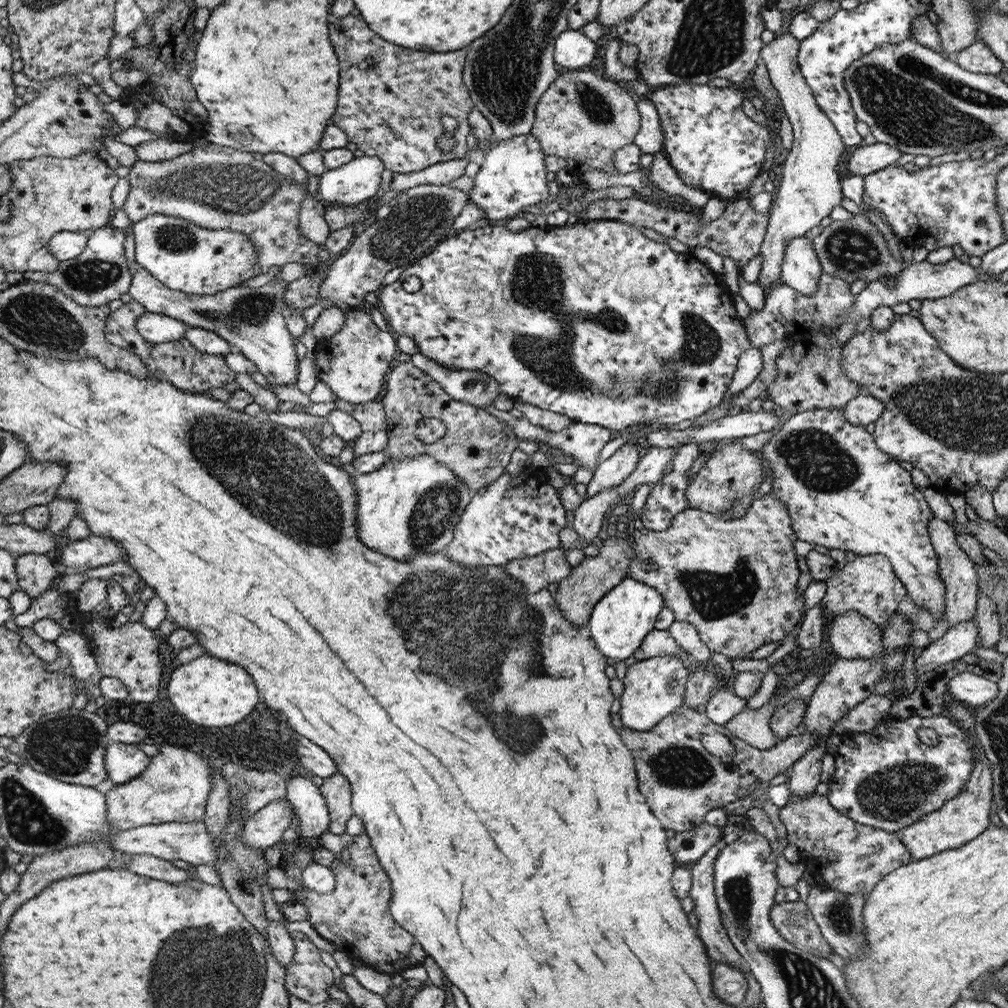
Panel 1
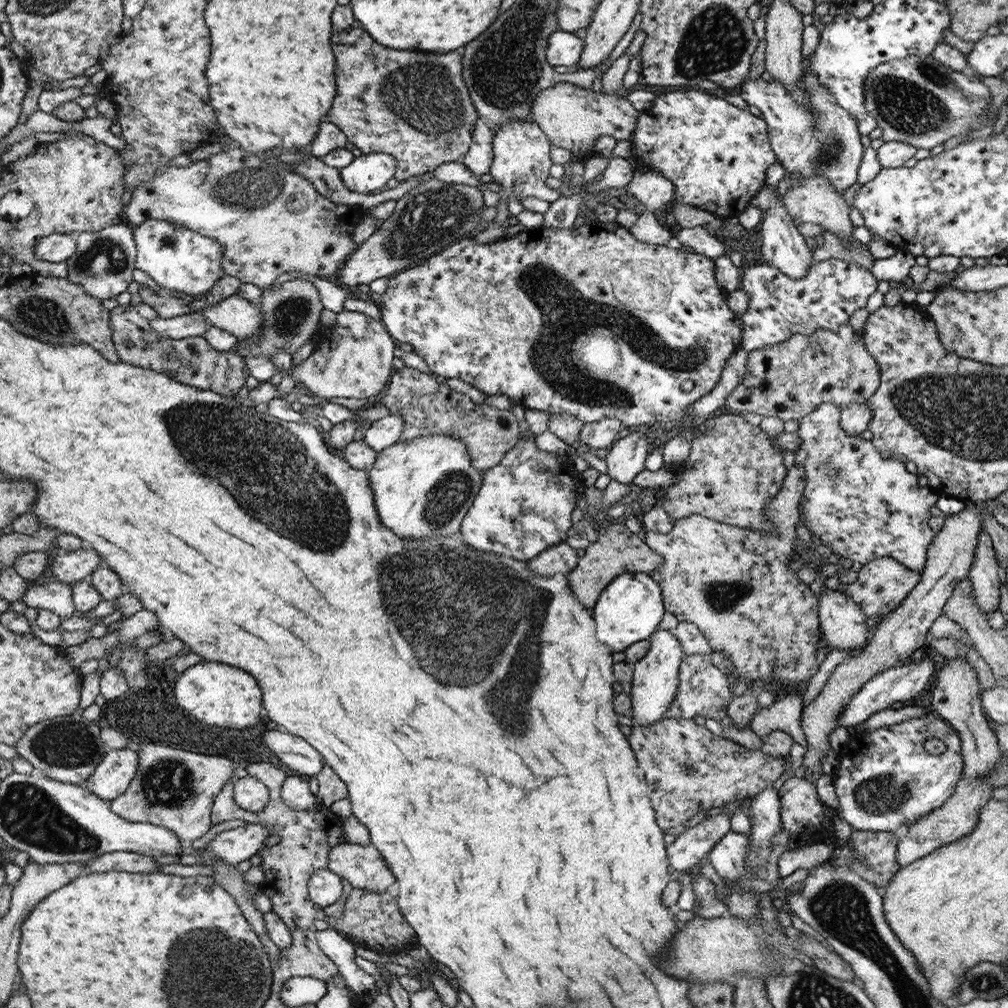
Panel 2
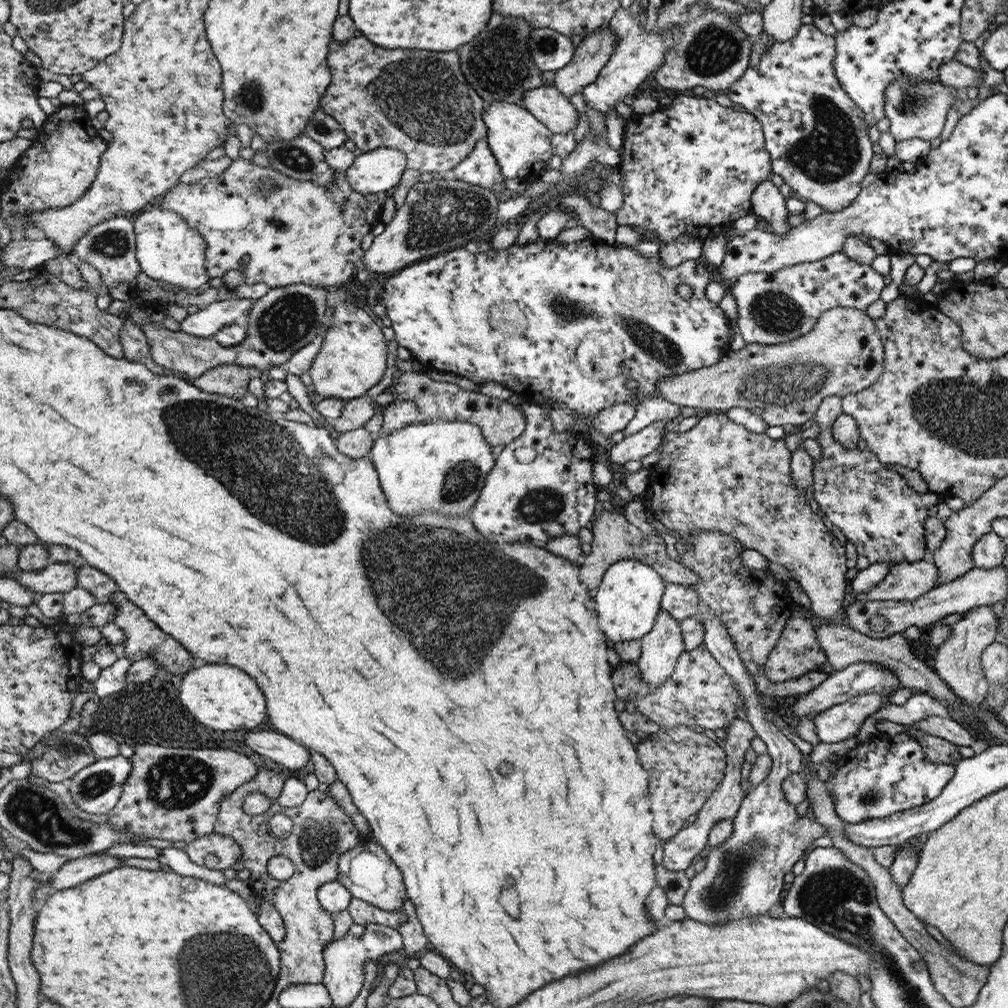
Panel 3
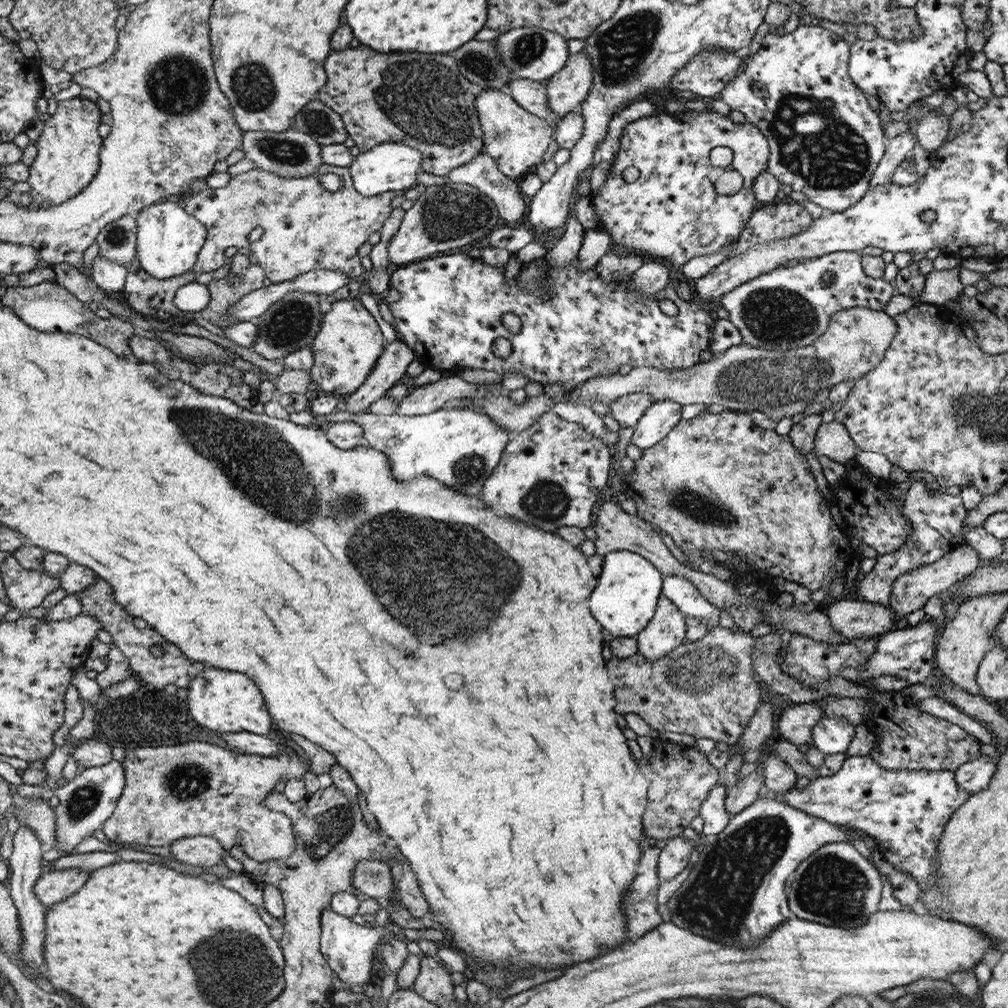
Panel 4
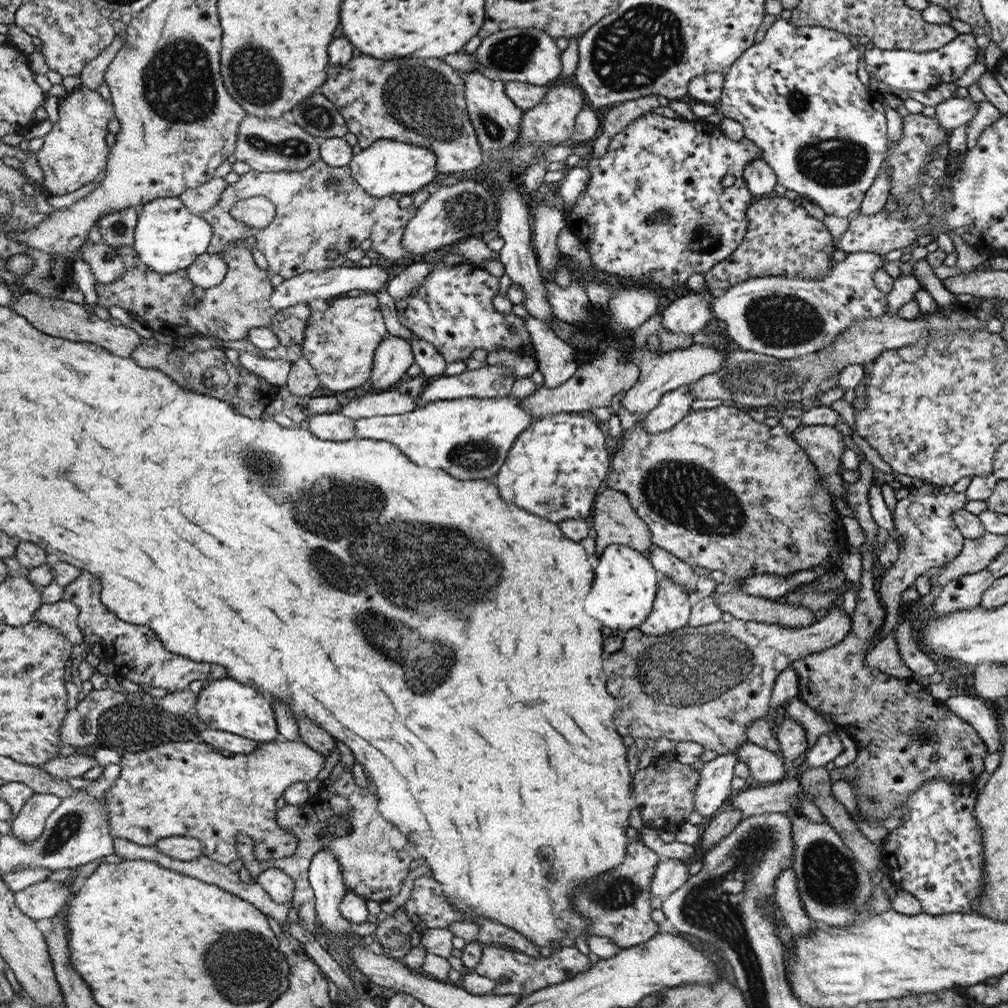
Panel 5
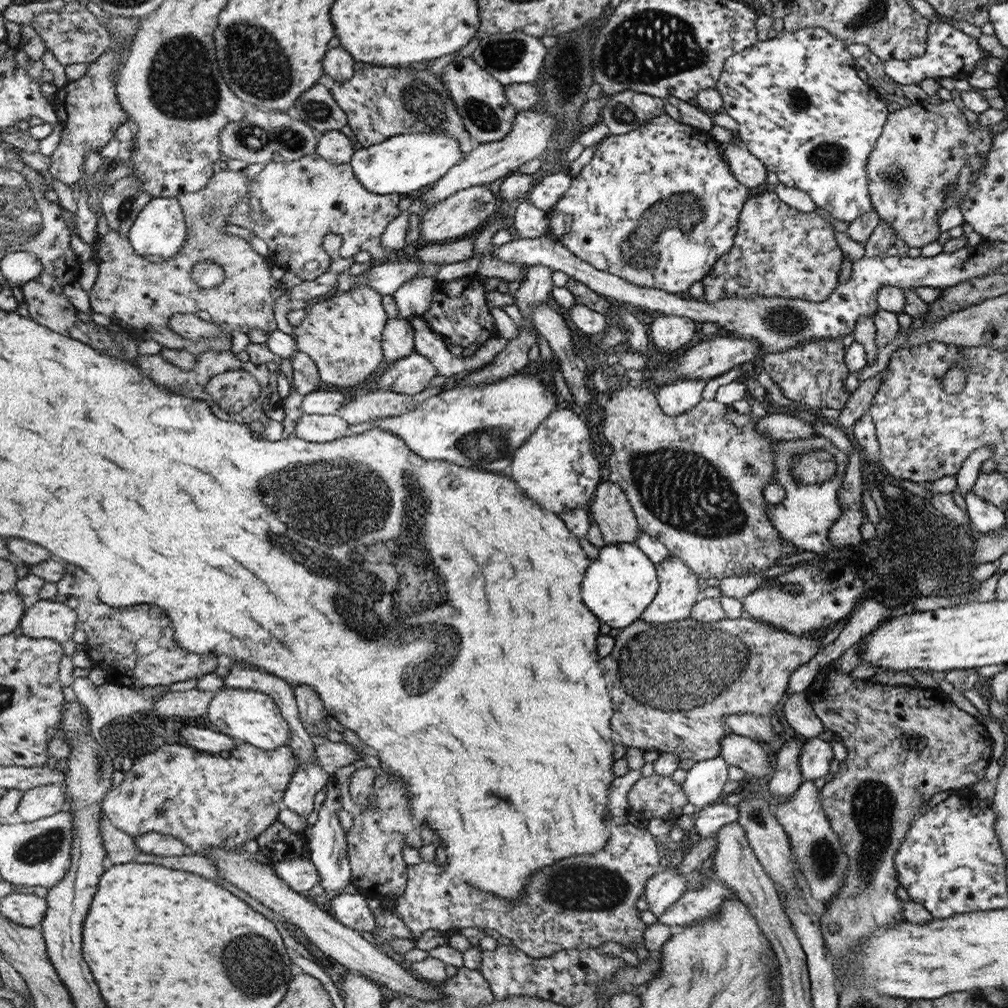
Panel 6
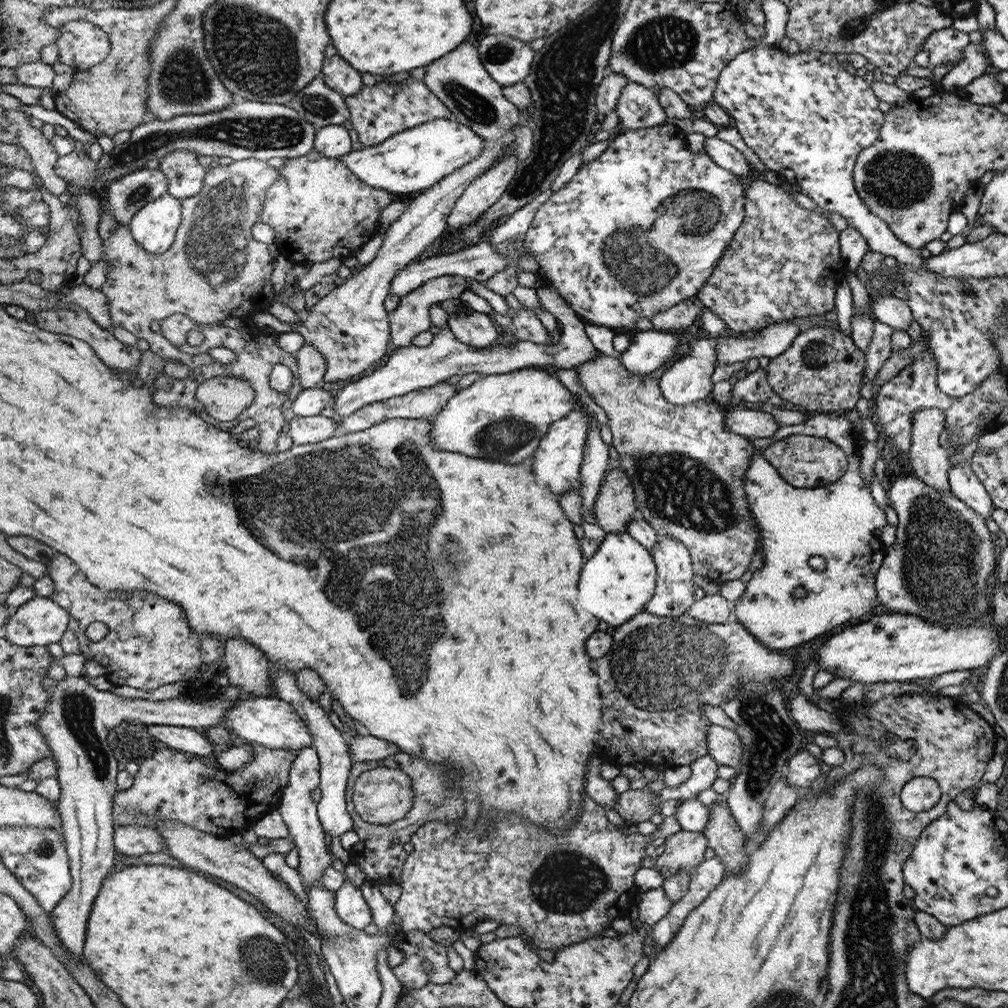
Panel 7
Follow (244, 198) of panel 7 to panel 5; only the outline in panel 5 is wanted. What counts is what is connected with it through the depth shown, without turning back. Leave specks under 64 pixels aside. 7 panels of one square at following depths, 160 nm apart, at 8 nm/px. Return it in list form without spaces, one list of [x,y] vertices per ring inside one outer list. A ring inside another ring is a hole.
[[[218,177],[206,182],[205,185],[187,190],[179,198],[190,211],[201,216],[218,204],[226,188],[228,188],[226,181],[222,177]],[[133,247],[114,248],[124,261],[124,274],[108,284],[96,282],[95,290],[98,295],[97,304],[109,309],[110,306],[120,306],[134,317],[135,323],[144,328],[150,328],[152,331],[162,332],[166,336],[177,338],[192,337],[195,334],[202,336],[210,334],[220,340],[242,340],[247,338],[251,328],[270,328],[273,316],[277,313],[269,305],[269,296],[274,292],[275,286],[270,283],[268,270],[260,269],[252,258],[252,251],[249,249],[231,248],[224,256],[227,262],[227,273],[224,280],[204,291],[204,296],[198,301],[197,305],[191,307],[185,303],[185,298],[192,293],[195,284],[190,282],[187,269],[180,269],[170,274],[162,274],[158,271],[152,271],[151,268],[142,262],[141,257],[136,253]]]

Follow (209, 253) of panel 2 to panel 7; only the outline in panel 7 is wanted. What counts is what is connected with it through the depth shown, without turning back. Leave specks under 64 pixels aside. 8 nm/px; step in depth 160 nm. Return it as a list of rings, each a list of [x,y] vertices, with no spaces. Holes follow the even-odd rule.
[[[163,194],[149,202],[128,223],[136,244],[143,251],[162,254],[176,241],[180,230],[184,207],[178,198]]]

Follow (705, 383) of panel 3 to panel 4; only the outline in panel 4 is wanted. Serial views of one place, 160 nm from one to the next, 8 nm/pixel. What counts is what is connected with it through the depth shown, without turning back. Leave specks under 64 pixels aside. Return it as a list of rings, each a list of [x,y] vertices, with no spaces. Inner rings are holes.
[[[862,307],[846,308],[838,311],[830,319],[829,326],[820,338],[810,346],[793,348],[780,353],[778,350],[766,350],[760,347],[750,346],[742,343],[731,346],[721,355],[714,356],[711,361],[698,363],[691,367],[676,370],[660,370],[652,367],[636,367],[628,374],[616,373],[608,376],[594,377],[585,382],[580,389],[574,389],[567,393],[567,398],[576,404],[591,407],[594,402],[602,402],[609,406],[612,401],[625,394],[645,392],[653,396],[653,400],[670,399],[681,403],[681,406],[691,404],[722,404],[726,410],[752,413],[755,410],[764,412],[777,422],[786,416],[804,412],[807,405],[813,402],[821,403],[829,398],[829,391],[834,385],[842,381],[856,382],[869,373],[885,355],[895,334],[897,333],[897,322],[893,316],[886,311],[874,311]]]

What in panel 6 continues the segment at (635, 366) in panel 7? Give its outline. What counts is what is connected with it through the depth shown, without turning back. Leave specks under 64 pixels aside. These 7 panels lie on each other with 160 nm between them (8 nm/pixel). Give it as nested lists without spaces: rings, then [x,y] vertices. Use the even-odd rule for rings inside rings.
[[[665,314],[657,317],[650,326],[652,346],[658,352],[678,350],[692,340],[695,328],[694,320],[682,315]]]

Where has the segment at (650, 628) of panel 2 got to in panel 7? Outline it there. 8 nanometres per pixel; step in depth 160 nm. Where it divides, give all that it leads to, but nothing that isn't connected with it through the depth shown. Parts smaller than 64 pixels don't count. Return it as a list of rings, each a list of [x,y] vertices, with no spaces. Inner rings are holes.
[[[606,533],[590,562],[582,568],[582,606],[614,627],[626,624],[645,610],[653,598],[656,566],[650,551],[633,535]]]

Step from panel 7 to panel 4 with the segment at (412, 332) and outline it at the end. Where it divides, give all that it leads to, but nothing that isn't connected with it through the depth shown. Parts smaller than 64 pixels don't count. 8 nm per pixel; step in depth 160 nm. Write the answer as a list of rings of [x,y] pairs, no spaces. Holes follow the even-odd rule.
[[[398,338],[392,341],[381,354],[368,380],[350,394],[346,401],[347,411],[366,413],[376,399],[386,396],[390,388],[404,378],[406,368],[415,359],[415,352],[405,342]]]

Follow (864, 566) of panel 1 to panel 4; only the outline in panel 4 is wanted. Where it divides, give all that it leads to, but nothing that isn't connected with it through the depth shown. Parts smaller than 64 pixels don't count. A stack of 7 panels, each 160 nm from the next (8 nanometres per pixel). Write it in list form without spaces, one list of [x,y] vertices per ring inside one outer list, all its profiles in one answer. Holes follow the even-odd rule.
[[[966,544],[955,547],[954,550],[951,550],[942,558],[939,558],[936,562],[918,566],[918,569],[900,575],[900,577],[894,581],[894,585],[892,585],[888,607],[893,609],[897,620],[900,620],[900,624],[903,625],[906,616],[923,608],[928,598],[943,590],[948,590],[954,584],[968,577],[970,573],[976,571],[982,564],[978,551],[974,550],[970,545]]]

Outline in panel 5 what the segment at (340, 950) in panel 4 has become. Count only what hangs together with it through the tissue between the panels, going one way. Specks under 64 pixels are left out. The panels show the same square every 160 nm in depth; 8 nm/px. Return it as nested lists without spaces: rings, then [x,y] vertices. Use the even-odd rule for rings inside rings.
[[[328,848],[322,849],[316,856],[313,857],[312,864],[309,866],[309,881],[312,883],[313,890],[316,892],[316,909],[317,922],[321,929],[322,941],[329,941],[339,936],[346,936],[346,934],[357,934],[358,936],[369,936],[376,933],[378,924],[386,918],[384,913],[372,917],[366,923],[356,925],[350,923],[350,920],[344,919],[340,913],[339,904],[342,902],[344,895],[347,893],[346,885],[343,881],[342,871],[335,857],[335,854]]]

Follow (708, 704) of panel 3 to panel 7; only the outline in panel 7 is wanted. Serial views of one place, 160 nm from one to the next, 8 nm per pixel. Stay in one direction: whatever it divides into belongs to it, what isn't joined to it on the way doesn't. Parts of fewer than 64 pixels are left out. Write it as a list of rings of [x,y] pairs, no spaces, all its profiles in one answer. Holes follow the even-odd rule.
[[[644,610],[632,620],[626,622],[626,624],[616,627],[611,637],[613,638],[611,649],[601,659],[594,659],[594,666],[592,668],[598,672],[598,678],[600,678],[598,687],[602,688],[600,694],[602,694],[601,699],[604,704],[602,728],[600,737],[597,738],[598,757],[612,765],[635,765],[639,762],[643,768],[648,766],[652,769],[660,768],[665,770],[672,768],[672,766],[692,764],[697,758],[709,754],[708,730],[712,724],[709,722],[709,716],[706,716],[704,710],[702,710],[702,706],[724,706],[725,702],[740,692],[741,686],[745,685],[748,681],[766,684],[772,682],[772,680],[776,680],[776,677],[790,676],[790,672],[794,672],[794,666],[790,666],[790,658],[784,656],[784,654],[780,654],[780,652],[784,651],[765,646],[756,635],[748,630],[748,627],[744,623],[740,623],[735,619],[731,619],[724,624],[710,624],[703,620],[692,618],[689,614],[684,614],[679,617],[659,617]]]

